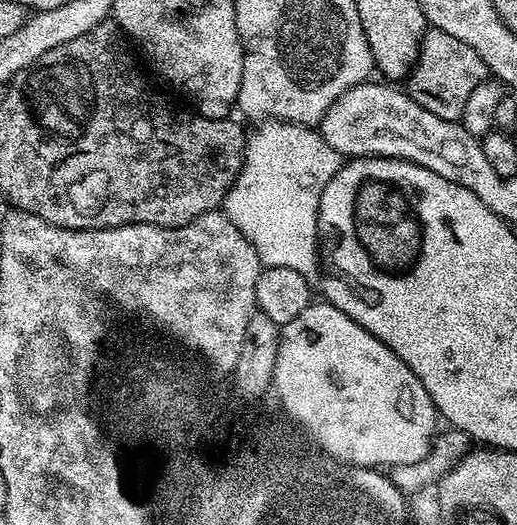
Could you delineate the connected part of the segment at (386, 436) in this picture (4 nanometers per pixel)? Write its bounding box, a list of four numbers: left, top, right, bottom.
[277,304,437,467]

